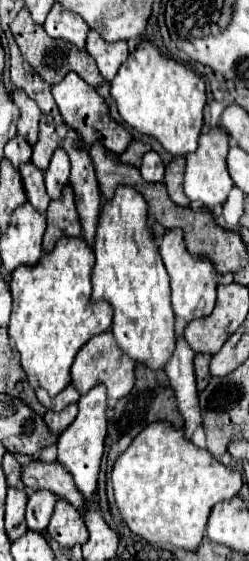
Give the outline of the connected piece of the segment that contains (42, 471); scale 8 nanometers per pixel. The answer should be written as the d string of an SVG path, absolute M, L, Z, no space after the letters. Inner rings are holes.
M32 458L28 464L22 466L22 482L24 486L34 492L34 490L50 490L58 498L68 500L72 506L76 506L82 512L84 496L80 490L76 490L76 484L72 482L72 476L60 462L42 462L38 458Z

